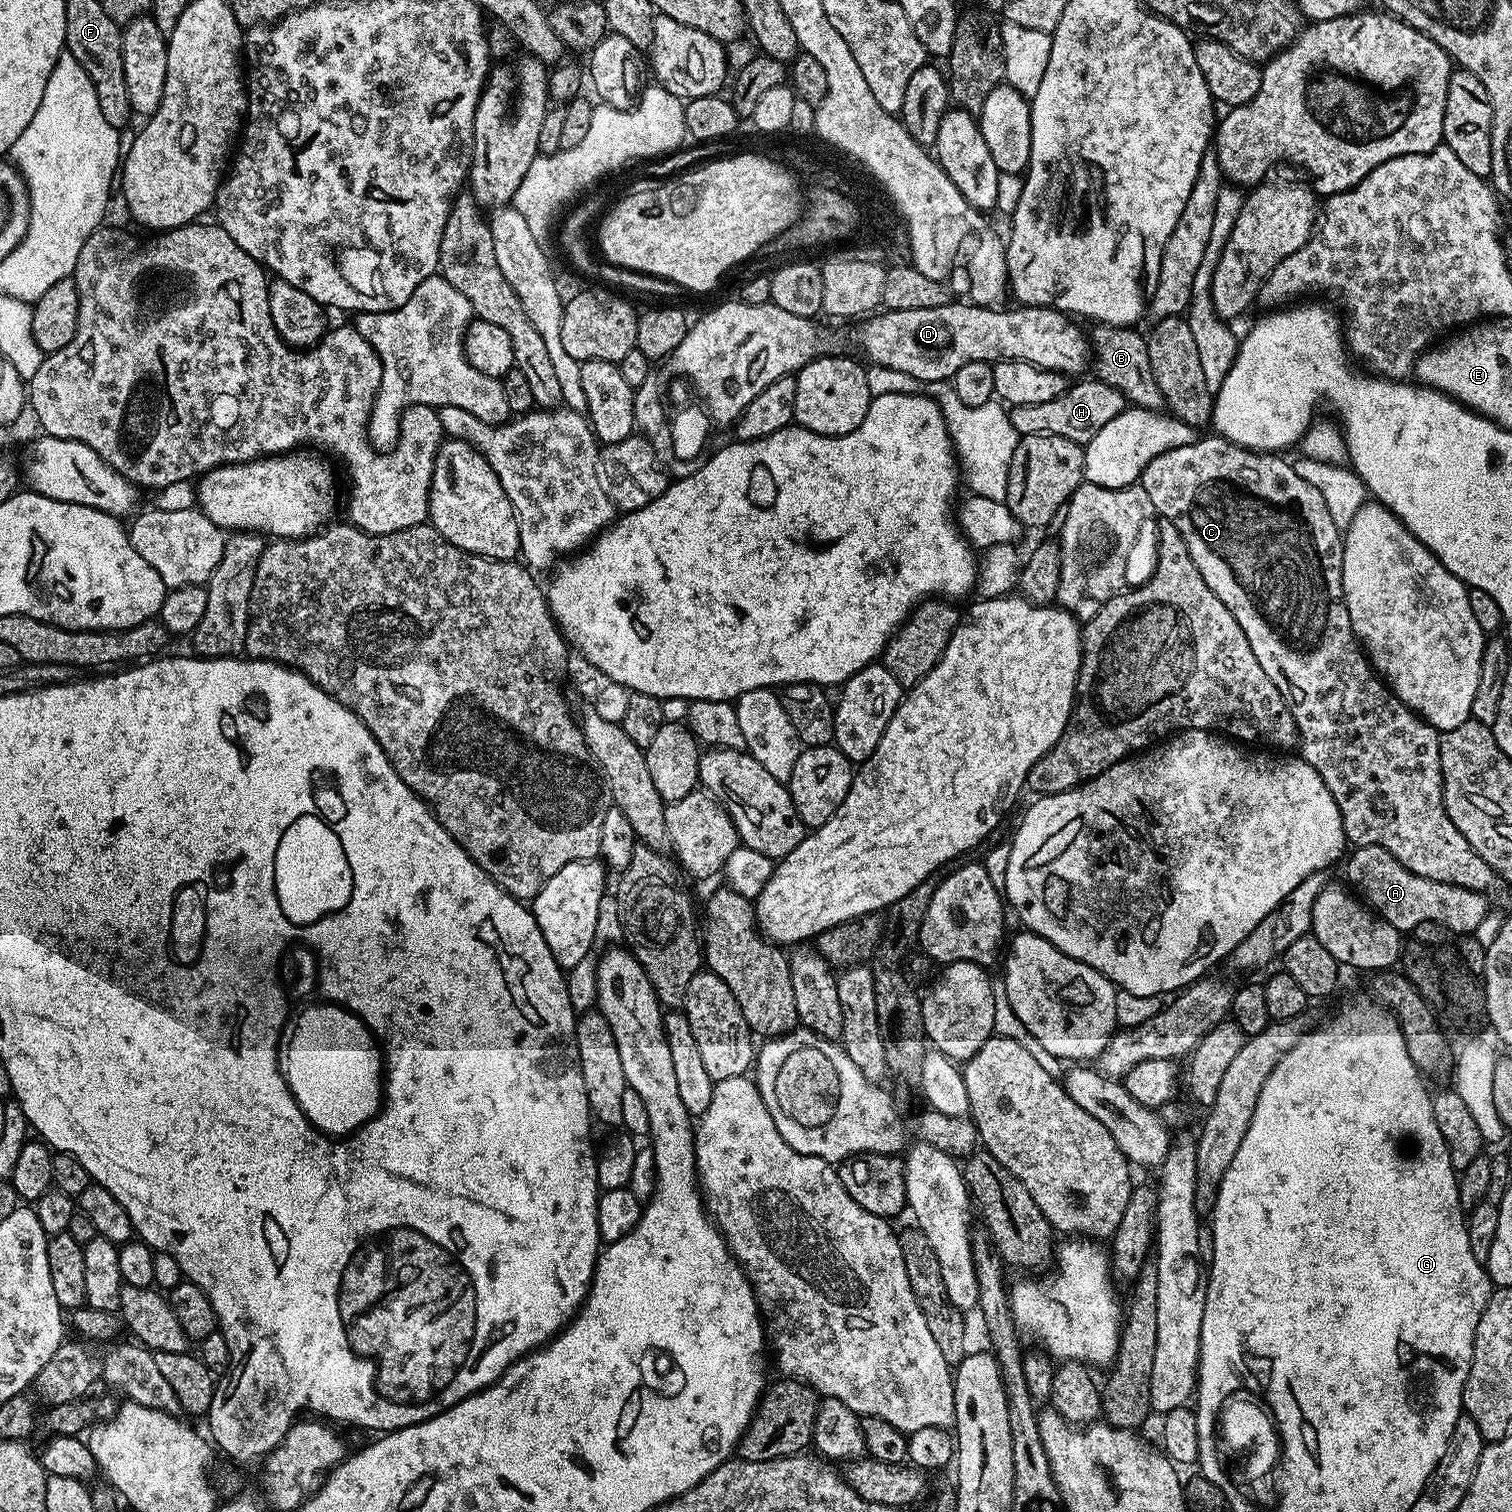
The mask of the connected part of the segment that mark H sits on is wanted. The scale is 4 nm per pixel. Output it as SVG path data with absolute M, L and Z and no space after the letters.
M1095 378L1073 383L1054 402L1038 402L1034 406L1015 406L1010 415L1014 430L1021 436L1061 436L1085 446L1110 419L1126 407L1124 396L1118 389Z

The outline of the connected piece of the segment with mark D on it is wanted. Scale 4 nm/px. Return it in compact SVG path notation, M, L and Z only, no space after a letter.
M949 302L942 306L930 306L930 310L884 310L873 315L867 321L869 324L860 332L860 348L865 356L863 359L872 360L868 362L881 368L902 370L902 374L910 374L910 378L918 382L924 383L925 380L928 384L934 383L933 385L937 382L951 381L952 375L962 370L966 362L983 360L991 365L998 363L999 360L1030 362L1039 368L1065 374L1080 372L1087 364L1089 367L1089 337L1076 325L1079 323L1069 313L1042 306L1012 306L1009 312L999 312L1001 309L996 306L956 303L960 304Z

